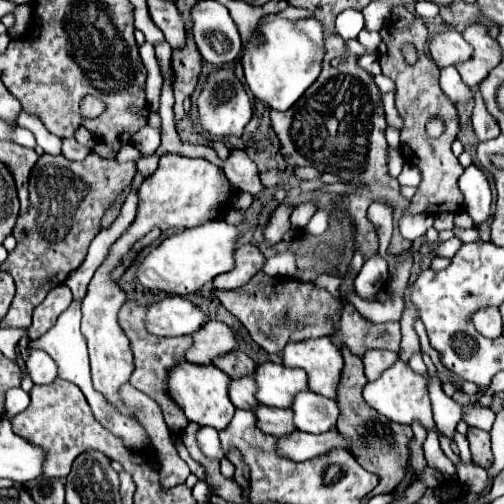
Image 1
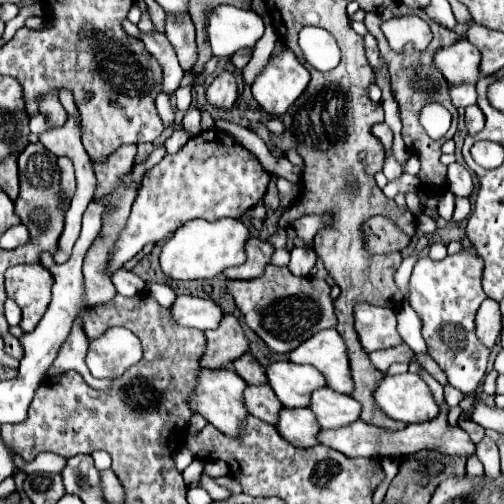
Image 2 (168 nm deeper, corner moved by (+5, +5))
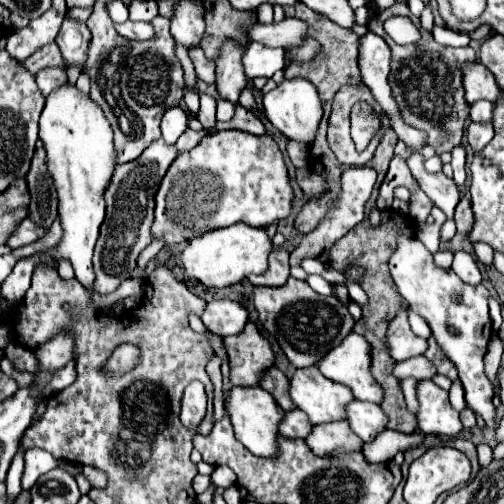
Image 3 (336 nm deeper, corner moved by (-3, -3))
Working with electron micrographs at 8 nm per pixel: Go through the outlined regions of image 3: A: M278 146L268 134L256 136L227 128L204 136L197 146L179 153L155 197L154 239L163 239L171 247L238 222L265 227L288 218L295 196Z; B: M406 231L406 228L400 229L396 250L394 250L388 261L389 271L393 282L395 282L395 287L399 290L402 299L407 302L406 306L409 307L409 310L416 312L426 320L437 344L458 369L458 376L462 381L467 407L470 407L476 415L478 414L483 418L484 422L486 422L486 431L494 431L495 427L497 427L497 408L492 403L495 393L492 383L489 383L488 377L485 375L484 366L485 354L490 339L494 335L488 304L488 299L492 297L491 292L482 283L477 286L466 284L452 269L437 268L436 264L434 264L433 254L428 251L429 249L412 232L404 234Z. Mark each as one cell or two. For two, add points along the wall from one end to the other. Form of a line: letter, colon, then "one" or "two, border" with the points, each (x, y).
A: one
B: one

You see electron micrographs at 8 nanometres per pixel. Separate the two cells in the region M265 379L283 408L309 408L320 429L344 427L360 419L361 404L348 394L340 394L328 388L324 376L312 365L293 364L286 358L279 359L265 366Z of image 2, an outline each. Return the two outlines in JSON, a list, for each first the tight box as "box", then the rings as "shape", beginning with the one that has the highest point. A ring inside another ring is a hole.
[{"box":[265,359,326,408],"shape":[[[279,359],[265,366],[265,379],[283,408],[305,408],[313,389],[326,386],[324,376],[312,365]]]},{"box":[308,386,361,429],"shape":[[[327,386],[313,389],[308,407],[320,429],[344,427],[360,419],[361,404],[348,394],[332,391]]]}]

